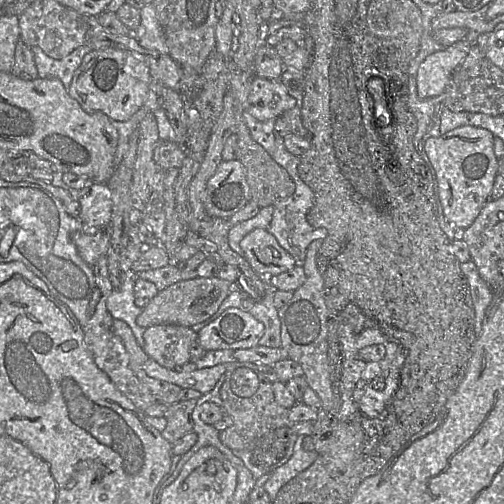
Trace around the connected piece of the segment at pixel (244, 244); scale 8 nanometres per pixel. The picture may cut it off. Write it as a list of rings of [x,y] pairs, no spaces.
[[[255,229],[240,242],[243,257],[260,276],[269,278],[292,270],[294,258],[266,229]]]

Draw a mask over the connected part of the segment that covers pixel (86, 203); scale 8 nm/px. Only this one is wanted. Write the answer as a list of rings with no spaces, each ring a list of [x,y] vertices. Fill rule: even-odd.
[[[89,182],[78,192],[79,220],[86,229],[109,229],[112,217],[111,190],[106,183]]]

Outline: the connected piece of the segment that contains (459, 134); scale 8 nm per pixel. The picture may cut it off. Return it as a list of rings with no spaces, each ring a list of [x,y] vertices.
[[[460,126],[428,138],[424,149],[433,167],[436,195],[446,221],[458,230],[466,229],[489,200],[498,175],[499,159],[494,152],[494,135],[484,128]]]

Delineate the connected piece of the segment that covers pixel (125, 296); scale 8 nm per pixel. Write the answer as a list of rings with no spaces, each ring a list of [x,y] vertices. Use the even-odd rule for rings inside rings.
[[[134,272],[122,273],[122,283],[119,288],[114,288],[107,298],[106,307],[114,319],[124,321],[132,330],[137,343],[143,348],[143,333],[145,328],[137,324],[137,317],[143,308],[134,303],[134,285],[137,275]]]

